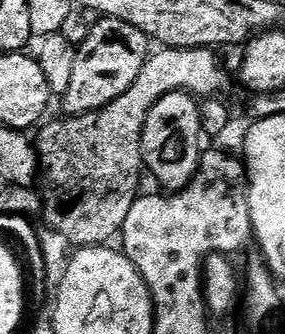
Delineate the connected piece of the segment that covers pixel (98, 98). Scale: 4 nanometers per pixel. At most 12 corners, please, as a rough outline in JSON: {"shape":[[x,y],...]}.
{"shape":[[103,17],[77,47],[68,114],[98,111],[147,64],[149,36]]}

